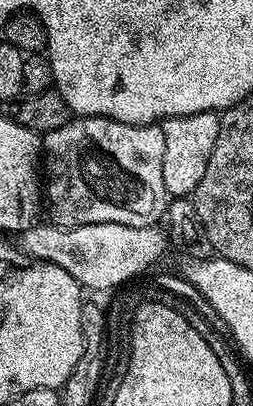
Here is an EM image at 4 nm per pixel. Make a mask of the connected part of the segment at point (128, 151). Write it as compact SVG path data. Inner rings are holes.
M74 116L66 125L55 131L44 134L43 137L43 193L47 198L47 209L53 212L52 220L56 224L73 229L76 225L90 225L91 223L119 223L131 227L147 227L157 225L166 216L170 195L163 187L163 131L160 124L156 125L128 125L113 121L109 117L79 117Z

